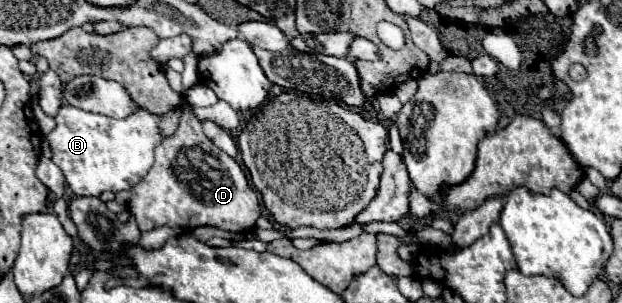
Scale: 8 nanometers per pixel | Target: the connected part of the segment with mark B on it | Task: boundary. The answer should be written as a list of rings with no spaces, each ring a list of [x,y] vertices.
[[[64,103],[56,115],[56,129],[48,133],[52,161],[62,169],[68,187],[76,195],[100,197],[104,191],[132,189],[152,167],[154,147],[162,141],[158,115],[138,109],[126,119],[112,119]]]

